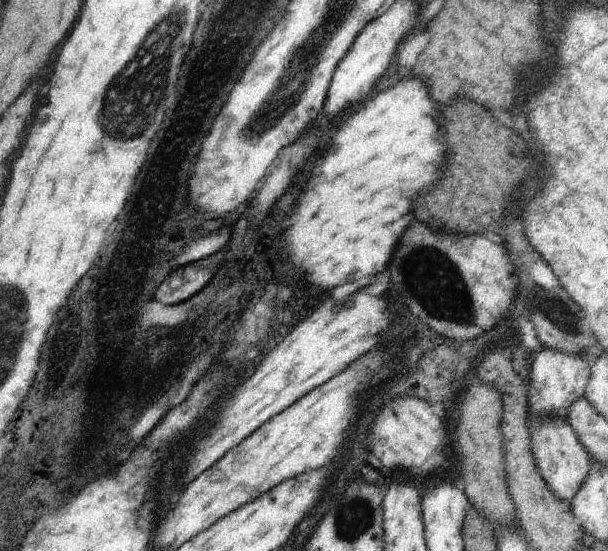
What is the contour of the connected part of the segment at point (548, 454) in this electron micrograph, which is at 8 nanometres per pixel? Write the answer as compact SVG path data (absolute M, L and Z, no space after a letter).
M540 417L533 421L529 418L528 426L532 438L532 451L541 474L558 496L565 502L572 502L589 476L591 455L583 446L572 424L565 419Z

